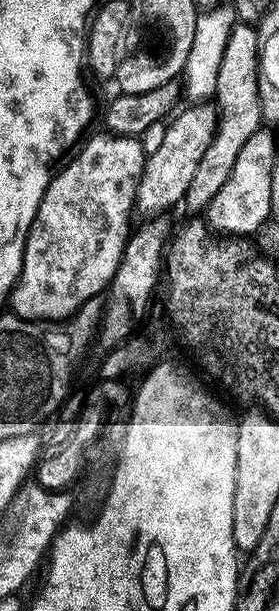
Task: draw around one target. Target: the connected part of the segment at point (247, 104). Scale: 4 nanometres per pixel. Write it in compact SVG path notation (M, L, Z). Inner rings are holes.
M237 23L232 26L230 39L226 39L226 51L222 51L222 64L218 66L218 81L214 94L216 110L216 130L214 139L210 139L210 147L194 171L194 179L186 191L183 204L192 209L207 210L210 199L222 191L222 183L230 179L230 171L234 171L234 159L238 159L238 151L250 135L254 135L262 127L260 115L260 96L258 95L258 79L256 68L260 58L260 44L256 34L256 25Z

